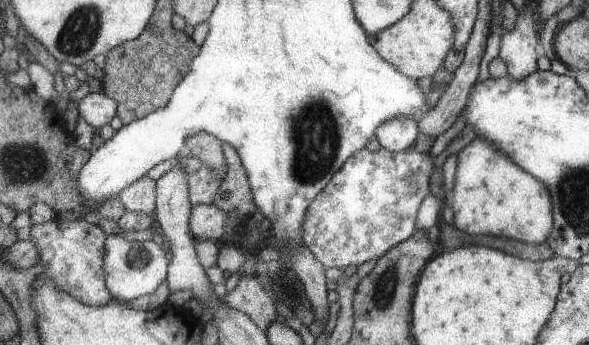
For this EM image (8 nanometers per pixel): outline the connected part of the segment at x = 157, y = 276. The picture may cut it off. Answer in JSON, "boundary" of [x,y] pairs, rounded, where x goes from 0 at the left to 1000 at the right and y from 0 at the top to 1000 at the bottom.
{"boundary":[[[185,681],[177,713],[175,788],[180,838],[192,861],[221,872],[256,852],[287,791],[285,733],[260,699],[217,696],[207,681]]]}

